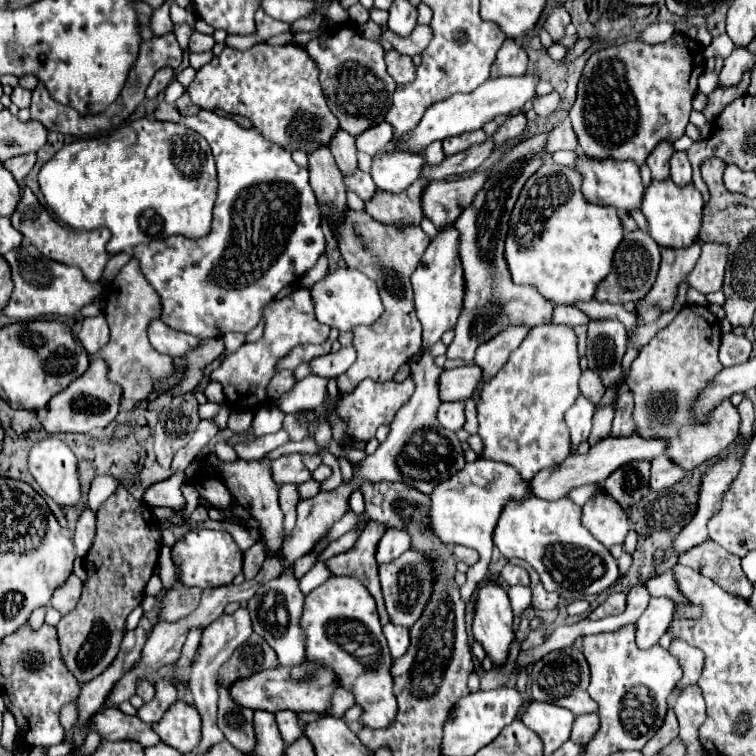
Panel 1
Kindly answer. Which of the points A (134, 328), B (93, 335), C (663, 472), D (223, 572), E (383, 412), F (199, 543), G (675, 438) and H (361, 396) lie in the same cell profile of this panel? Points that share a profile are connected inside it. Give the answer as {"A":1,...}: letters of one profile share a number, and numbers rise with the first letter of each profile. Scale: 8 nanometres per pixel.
{"A":1,"B":2,"C":3,"D":4,"E":5,"F":4,"G":6,"H":5}

